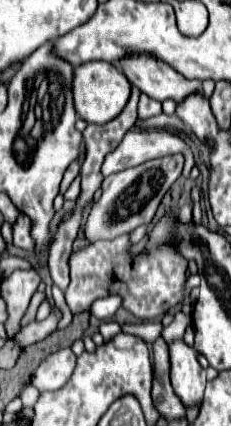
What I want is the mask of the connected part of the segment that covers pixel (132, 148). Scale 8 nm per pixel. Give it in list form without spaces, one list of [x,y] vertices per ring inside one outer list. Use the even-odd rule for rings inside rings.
[[[130,129],[118,149],[106,157],[102,165],[102,175],[108,177],[112,173],[118,173],[126,167],[136,167],[144,161],[158,159],[164,155],[184,155],[184,167],[182,175],[186,178],[190,176],[192,167],[194,167],[194,157],[190,145],[172,131],[160,129],[160,131],[142,131],[142,129]]]

